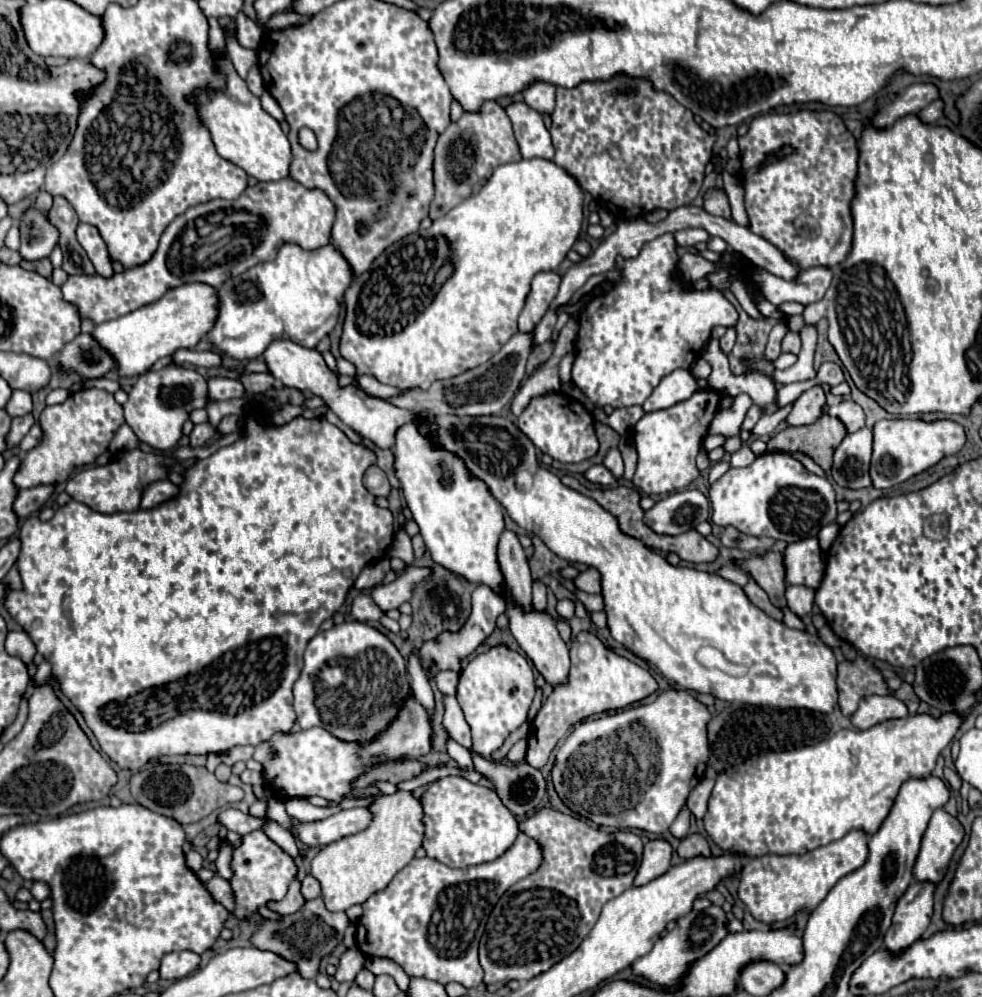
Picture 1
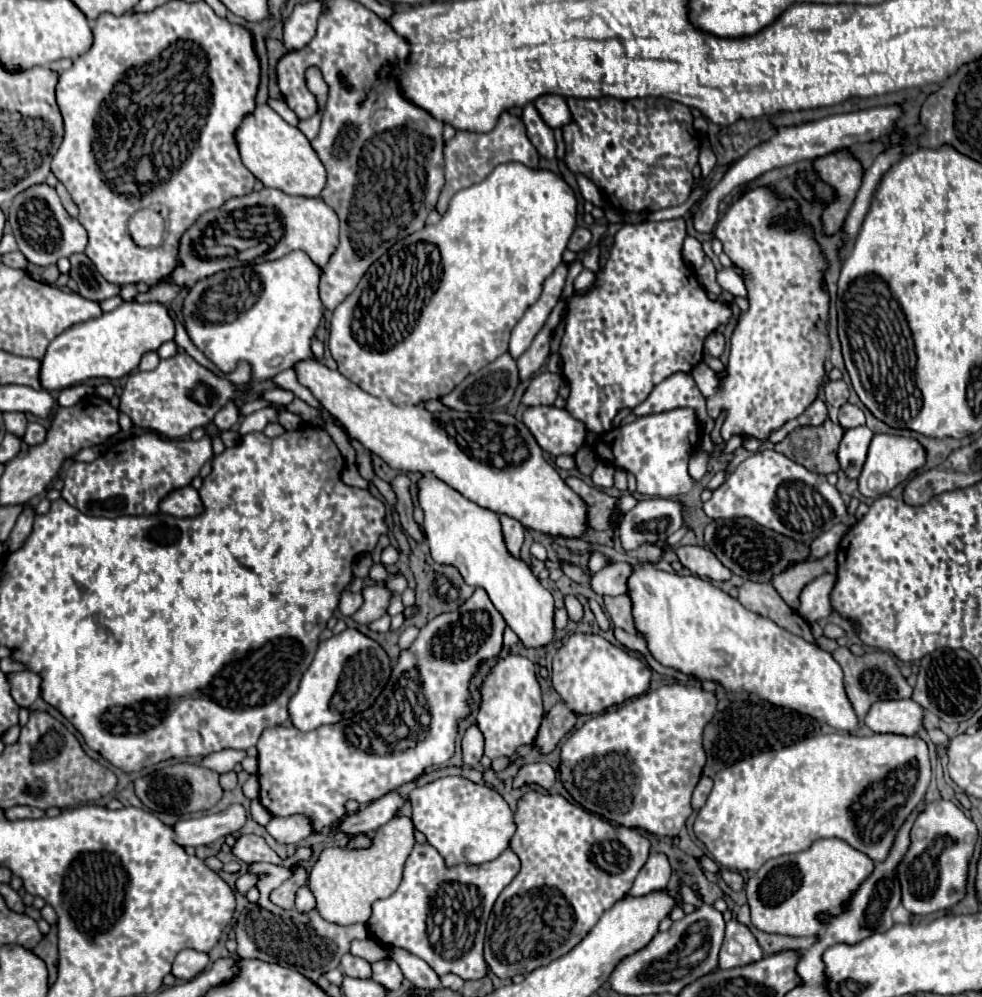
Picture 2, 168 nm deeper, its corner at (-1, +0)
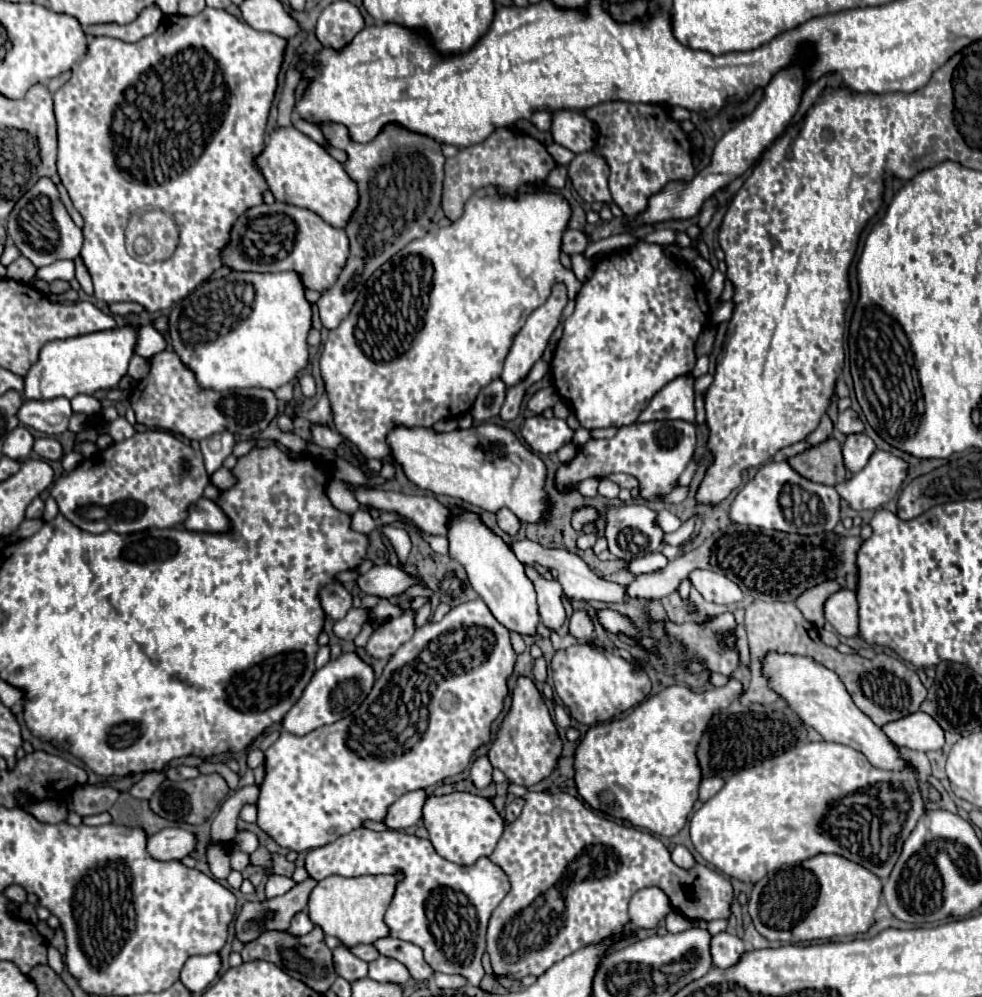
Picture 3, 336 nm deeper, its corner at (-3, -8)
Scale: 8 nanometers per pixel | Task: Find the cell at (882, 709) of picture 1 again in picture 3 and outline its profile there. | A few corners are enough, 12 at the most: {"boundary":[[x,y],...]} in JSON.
{"boundary":[[923,711],[885,725],[895,745],[927,753],[945,745],[943,729]]}

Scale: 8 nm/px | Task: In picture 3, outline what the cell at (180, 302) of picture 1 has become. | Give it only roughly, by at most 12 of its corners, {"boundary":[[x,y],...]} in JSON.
{"boundary":[[133,327],[51,341],[23,379],[23,399],[117,387]]}

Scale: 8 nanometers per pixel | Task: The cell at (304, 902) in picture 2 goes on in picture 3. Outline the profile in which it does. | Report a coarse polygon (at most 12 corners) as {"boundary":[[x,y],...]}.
{"boundary":[[297,913],[289,933],[293,937],[307,935],[313,929],[309,915]]}

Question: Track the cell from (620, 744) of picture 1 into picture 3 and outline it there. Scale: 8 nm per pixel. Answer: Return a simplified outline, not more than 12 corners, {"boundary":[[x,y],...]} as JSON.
{"boundary":[[673,685],[575,753],[597,813],[677,835],[699,737],[743,685]]}

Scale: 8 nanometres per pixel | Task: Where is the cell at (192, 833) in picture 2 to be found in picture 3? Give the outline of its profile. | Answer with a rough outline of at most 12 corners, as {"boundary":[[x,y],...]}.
{"boundary":[[161,829],[147,839],[157,861],[183,859],[195,837],[183,829]]}

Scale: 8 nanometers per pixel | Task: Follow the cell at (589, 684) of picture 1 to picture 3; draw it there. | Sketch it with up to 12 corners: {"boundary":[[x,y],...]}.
{"boundary":[[593,645],[557,651],[557,695],[583,725],[651,691],[643,669]]}

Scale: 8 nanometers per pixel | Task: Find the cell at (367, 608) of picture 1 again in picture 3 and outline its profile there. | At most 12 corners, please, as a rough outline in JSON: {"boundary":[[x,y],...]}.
{"boundary":[[341,583],[319,591],[325,615],[337,621],[351,609],[351,593]]}

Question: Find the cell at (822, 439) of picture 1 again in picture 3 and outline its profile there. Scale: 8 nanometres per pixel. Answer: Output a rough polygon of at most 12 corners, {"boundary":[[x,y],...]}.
{"boundary":[[827,439],[787,463],[801,477],[837,485],[847,477],[841,445]]}

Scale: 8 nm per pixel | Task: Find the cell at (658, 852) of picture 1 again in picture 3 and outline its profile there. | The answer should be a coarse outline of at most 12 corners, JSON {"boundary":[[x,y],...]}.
{"boundary":[[641,889],[629,901],[637,929],[655,929],[673,911],[661,889]]}

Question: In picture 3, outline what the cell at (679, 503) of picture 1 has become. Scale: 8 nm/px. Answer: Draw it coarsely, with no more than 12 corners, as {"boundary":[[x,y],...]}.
{"boundary":[[607,507],[603,535],[623,561],[661,549],[655,511]]}

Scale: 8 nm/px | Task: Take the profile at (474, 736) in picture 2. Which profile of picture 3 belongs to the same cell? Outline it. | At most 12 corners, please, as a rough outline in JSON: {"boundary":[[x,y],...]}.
{"boundary":[[487,757],[475,759],[471,779],[475,787],[491,785],[493,767]]}

